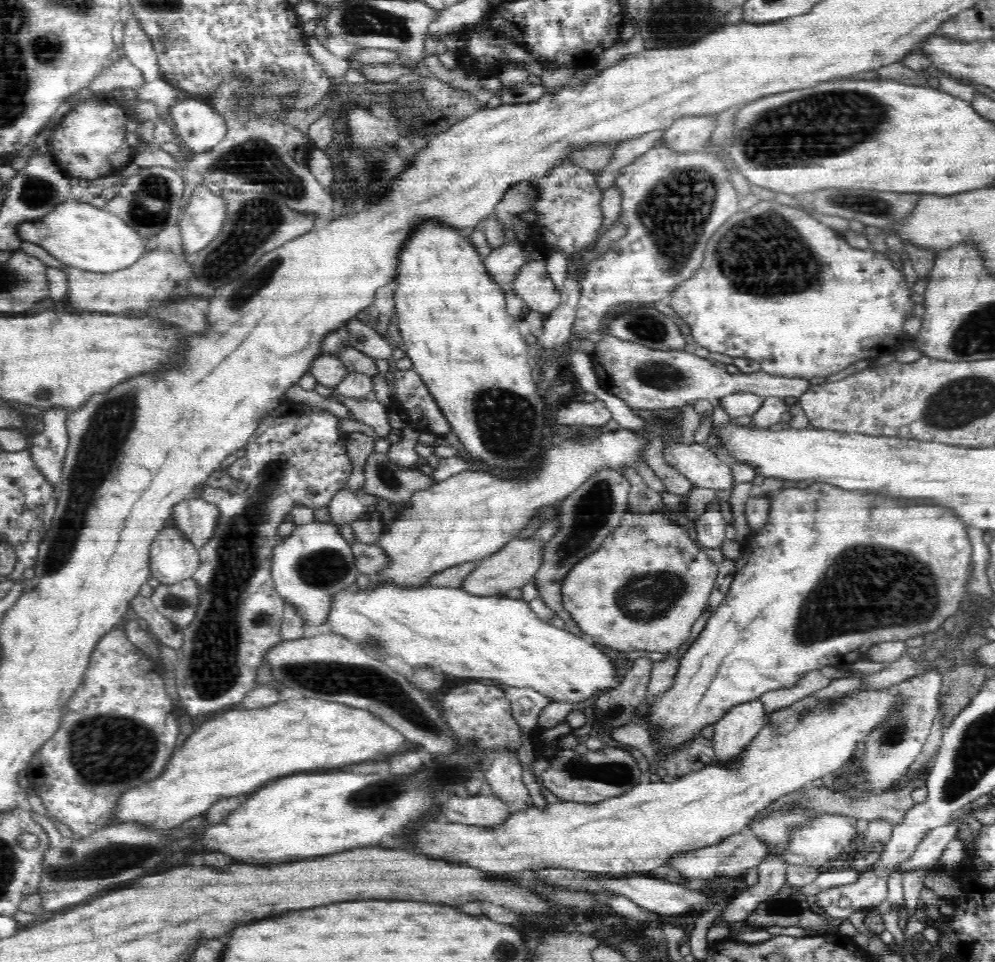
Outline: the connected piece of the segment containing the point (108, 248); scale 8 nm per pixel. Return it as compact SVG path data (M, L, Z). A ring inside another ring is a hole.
M74 198L58 204L44 218L21 222L17 228L17 236L21 241L40 245L63 265L97 273L110 273L133 266L147 253L147 241L144 237L120 217L106 208L100 209Z

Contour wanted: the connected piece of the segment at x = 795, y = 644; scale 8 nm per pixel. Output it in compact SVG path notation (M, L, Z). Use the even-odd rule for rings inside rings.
M826 483L808 486L800 489L795 485L786 485L776 492L774 498L769 499L770 512L766 524L756 532L751 533L741 544L742 553L748 554L746 564L737 570L734 580L728 590L728 595L723 599L720 607L712 613L706 626L698 636L692 648L684 654L680 662L680 670L676 674L674 686L656 696L652 704L652 716L648 718L648 724L654 730L662 730L656 734L662 734L660 740L656 740L660 752L666 752L666 748L674 748L678 744L690 745L700 736L700 731L704 726L716 724L733 706L744 705L745 702L760 698L762 694L771 690L778 690L784 687L796 686L798 681L802 680L804 673L812 670L822 669L826 666L838 666L838 664L854 663L862 660L860 654L868 652L868 649L875 644L882 642L906 641L920 635L934 633L943 627L944 622L958 612L960 602L966 596L965 584L967 575L970 571L972 560L972 543L966 534L966 524L954 514L954 510L930 506L924 508L922 504L908 504L908 502L898 502L896 498L874 498L874 493L860 492L856 494L853 491L847 491L838 488L838 486L828 485ZM880 500L898 504L896 508L880 508Z

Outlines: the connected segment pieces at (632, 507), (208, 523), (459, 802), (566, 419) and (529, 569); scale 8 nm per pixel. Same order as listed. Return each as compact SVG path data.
M624 466L624 468L620 468L620 472L630 481L631 486L627 512L632 514L668 512L667 506L662 501L662 496L658 491L646 485L642 477L636 473L634 467Z
M202 496L179 502L172 514L174 525L197 549L213 537L218 517L219 508Z
M487 791L470 798L452 796L444 804L442 812L446 820L468 826L494 826L495 823L502 823L510 814L504 801Z
M599 399L590 403L576 401L568 403L566 406L560 406L560 410L553 415L555 420L558 420L558 425L568 426L575 424L602 427L613 418L608 407Z
M533 537L507 542L498 552L480 560L474 572L463 579L460 589L474 596L505 596L514 588L523 588L536 576L542 564L542 544Z

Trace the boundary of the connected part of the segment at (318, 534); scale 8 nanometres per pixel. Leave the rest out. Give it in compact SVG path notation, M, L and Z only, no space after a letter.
M332 522L296 525L292 534L280 538L271 552L271 580L276 591L284 605L296 609L306 628L322 630L332 612L334 597L352 588L359 575L350 544Z

